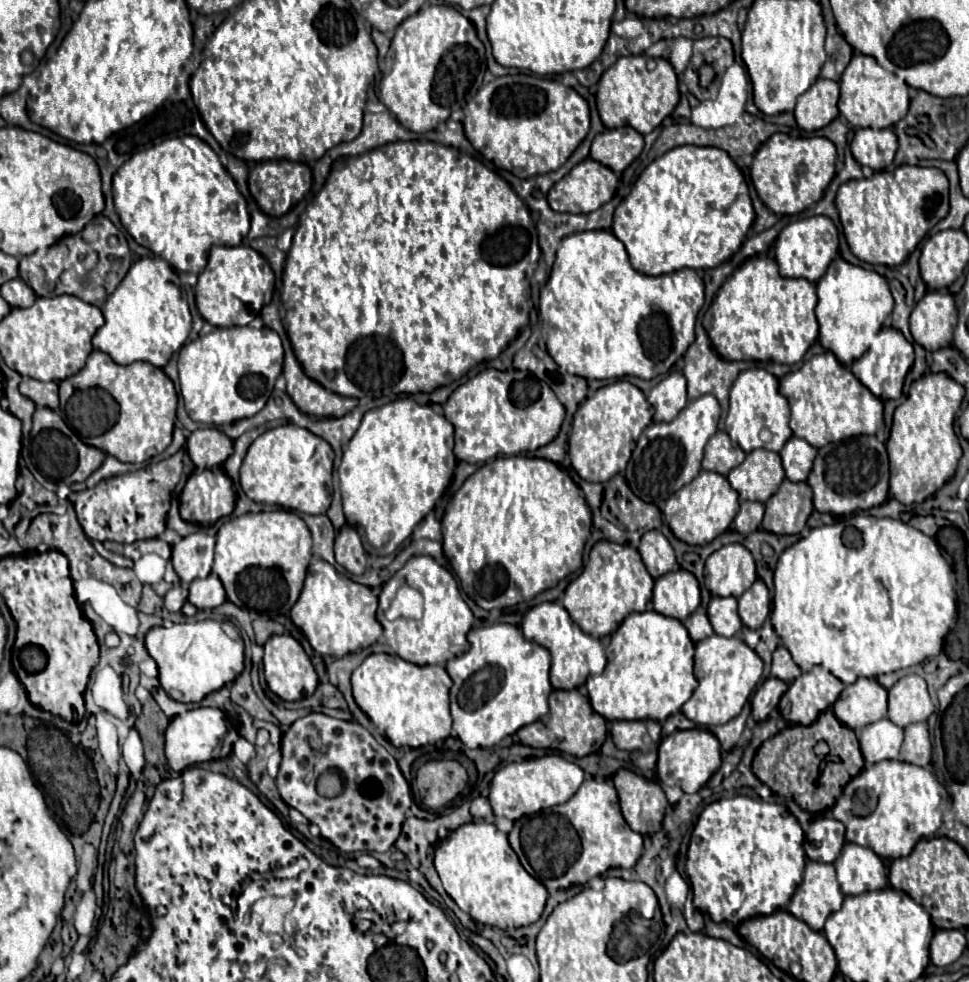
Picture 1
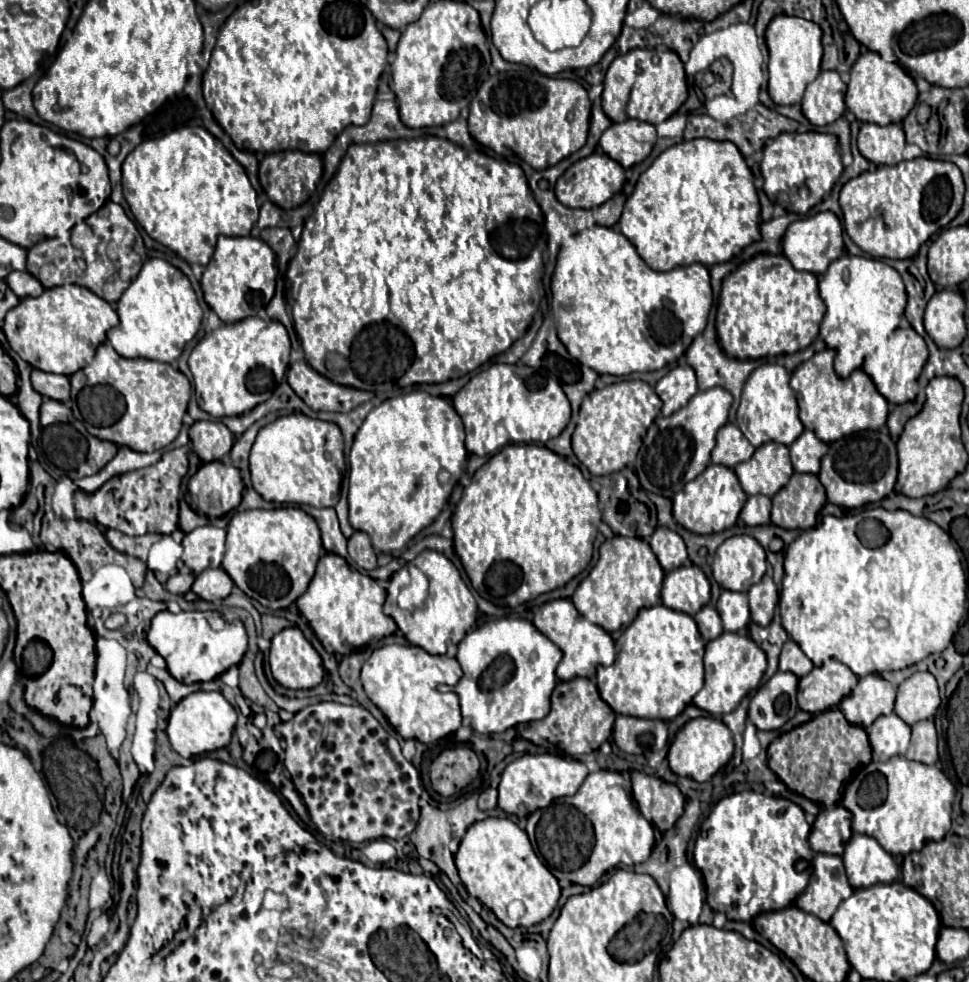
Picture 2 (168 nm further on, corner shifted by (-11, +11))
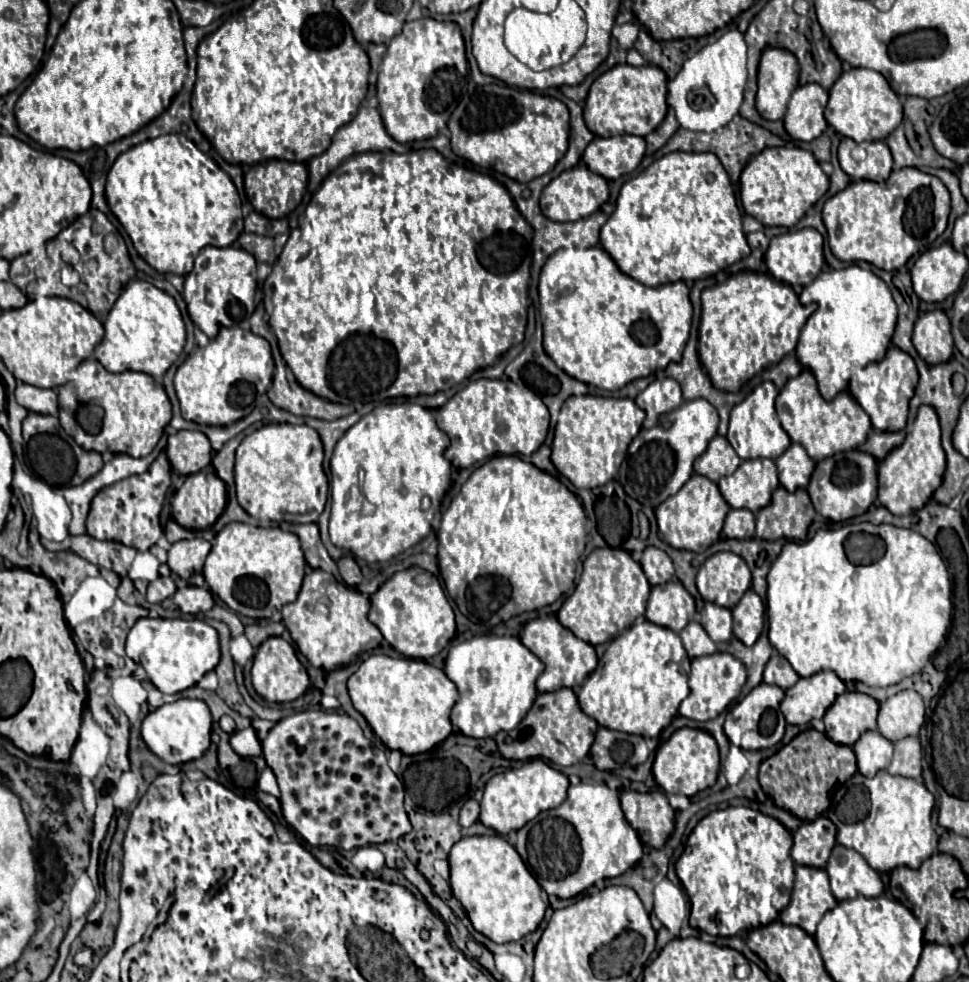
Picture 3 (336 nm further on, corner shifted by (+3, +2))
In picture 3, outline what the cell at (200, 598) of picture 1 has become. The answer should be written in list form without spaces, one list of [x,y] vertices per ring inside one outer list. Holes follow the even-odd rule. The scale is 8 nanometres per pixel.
[[[190,584],[180,586],[172,600],[186,614],[208,612],[214,606],[214,596],[210,590],[200,588],[200,586],[190,586]]]

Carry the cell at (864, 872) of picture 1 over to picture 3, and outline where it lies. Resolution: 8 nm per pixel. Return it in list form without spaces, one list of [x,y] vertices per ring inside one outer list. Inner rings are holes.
[[[840,844],[834,846],[826,864],[826,872],[830,876],[832,894],[838,902],[856,896],[876,898],[884,890],[880,874],[872,870],[856,850]]]

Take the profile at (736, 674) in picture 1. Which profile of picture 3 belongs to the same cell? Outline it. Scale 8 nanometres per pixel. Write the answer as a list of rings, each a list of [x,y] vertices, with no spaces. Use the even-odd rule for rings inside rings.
[[[714,652],[708,656],[692,658],[692,672],[690,672],[690,694],[680,704],[680,716],[706,722],[716,718],[732,700],[738,698],[742,686],[746,682],[746,668],[738,658],[728,652]]]

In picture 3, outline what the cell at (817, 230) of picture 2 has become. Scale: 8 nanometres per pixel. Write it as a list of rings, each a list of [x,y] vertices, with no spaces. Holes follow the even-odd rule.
[[[802,228],[796,232],[786,232],[774,236],[770,240],[770,248],[766,252],[766,266],[774,278],[786,282],[790,286],[806,286],[810,284],[824,264],[824,238],[816,228]]]

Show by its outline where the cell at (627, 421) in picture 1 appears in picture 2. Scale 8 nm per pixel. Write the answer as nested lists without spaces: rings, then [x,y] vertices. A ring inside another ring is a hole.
[[[622,381],[594,389],[580,405],[578,425],[572,433],[572,449],[592,475],[610,475],[636,459],[646,429],[660,413],[662,401],[644,381]]]

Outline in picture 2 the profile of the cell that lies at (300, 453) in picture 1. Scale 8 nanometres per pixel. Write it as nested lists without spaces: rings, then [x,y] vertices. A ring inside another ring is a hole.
[[[292,413],[262,427],[250,451],[250,475],[256,493],[278,505],[334,507],[346,469],[344,439],[336,423]]]

